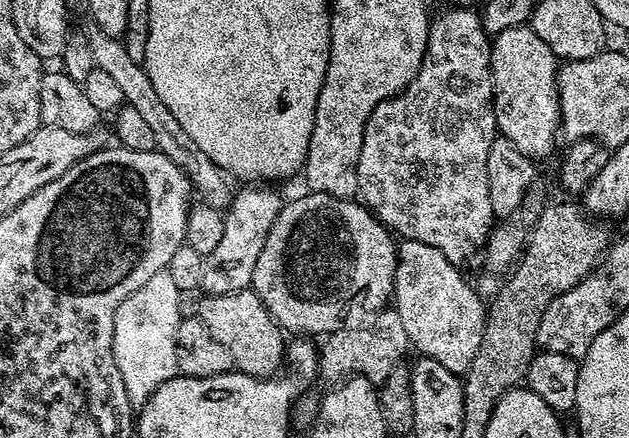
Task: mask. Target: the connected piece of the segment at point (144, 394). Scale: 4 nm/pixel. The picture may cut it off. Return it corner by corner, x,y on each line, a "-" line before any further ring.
166,272
151,276
139,292
131,292
123,304
119,304
119,312
115,316
115,340
113,351
115,352
115,364
119,364
119,376
123,376
123,388
127,388
127,396
134,407
144,406
145,401
167,380
178,377
179,363
177,361
177,325
181,323
183,311
181,311
181,291
171,280

